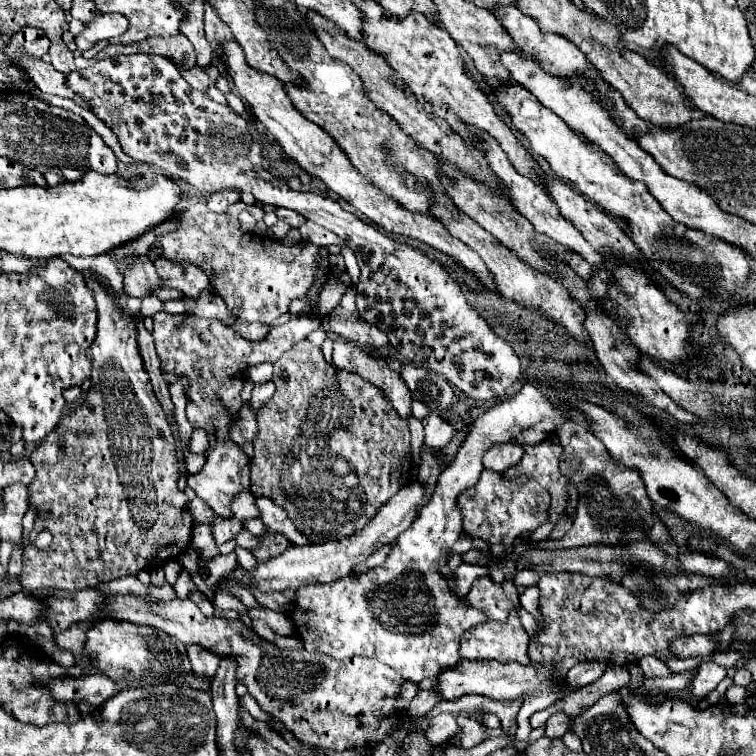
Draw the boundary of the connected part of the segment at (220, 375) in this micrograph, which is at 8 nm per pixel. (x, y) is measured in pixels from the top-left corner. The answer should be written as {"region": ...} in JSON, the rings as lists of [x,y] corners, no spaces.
{"region":[[[159,311],[153,315],[155,321],[155,329],[153,329],[153,339],[155,339],[155,349],[157,355],[161,359],[161,371],[163,375],[169,375],[173,379],[177,379],[179,375],[185,375],[189,379],[189,385],[185,389],[187,395],[187,421],[193,425],[193,429],[203,429],[207,433],[209,439],[209,449],[205,451],[205,465],[199,473],[189,475],[187,477],[187,487],[191,487],[199,499],[203,499],[203,503],[207,503],[217,517],[231,517],[231,503],[233,497],[241,491],[249,491],[249,471],[251,471],[251,459],[241,451],[241,447],[229,437],[229,427],[233,425],[233,421],[237,419],[237,413],[243,405],[241,401],[241,389],[247,377],[247,369],[259,363],[275,363],[287,349],[291,349],[295,343],[307,339],[307,335],[317,329],[321,325],[321,317],[319,313],[315,313],[313,317],[309,315],[295,315],[289,323],[273,327],[269,331],[269,335],[261,341],[261,343],[251,343],[247,339],[243,339],[237,331],[233,331],[229,325],[223,325],[221,321],[215,319],[201,319],[195,315],[183,315],[181,323],[171,321],[171,315],[165,311]]]}

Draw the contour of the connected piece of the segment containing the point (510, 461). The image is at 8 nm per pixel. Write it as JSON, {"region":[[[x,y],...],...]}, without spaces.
{"region":[[[499,443],[493,445],[485,455],[483,455],[483,467],[493,469],[493,471],[507,471],[511,465],[517,465],[523,457],[523,447],[521,445],[511,445],[511,443]]]}

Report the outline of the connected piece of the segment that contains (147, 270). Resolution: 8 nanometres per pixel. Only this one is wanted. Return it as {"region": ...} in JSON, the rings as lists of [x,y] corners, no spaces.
{"region":[[[147,257],[137,259],[125,271],[125,293],[131,297],[153,295],[153,291],[157,291],[161,287],[163,285],[159,285],[159,275],[155,271],[155,265]]]}

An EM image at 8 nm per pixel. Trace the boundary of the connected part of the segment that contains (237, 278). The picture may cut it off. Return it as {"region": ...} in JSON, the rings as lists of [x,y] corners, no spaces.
{"region":[[[191,205],[183,213],[179,229],[161,235],[161,245],[167,259],[183,259],[199,265],[207,273],[211,287],[223,297],[227,309],[241,321],[271,325],[287,313],[293,299],[307,295],[317,273],[317,245],[283,245],[271,237],[243,233],[237,219],[229,221],[227,215],[209,211],[207,205]]]}

